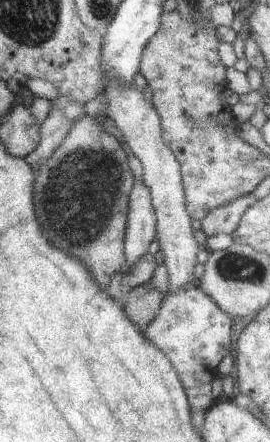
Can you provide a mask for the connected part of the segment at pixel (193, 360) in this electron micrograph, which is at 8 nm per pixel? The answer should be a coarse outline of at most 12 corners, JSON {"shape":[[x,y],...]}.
{"shape":[[199,286],[167,292],[141,329],[191,412],[211,408],[233,317]]}

